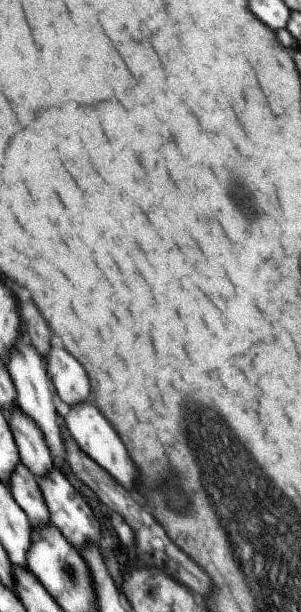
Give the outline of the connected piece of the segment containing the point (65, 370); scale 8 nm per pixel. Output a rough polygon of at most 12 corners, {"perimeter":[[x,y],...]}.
{"perimeter":[[51,335],[46,373],[59,399],[89,397],[83,367]]}

